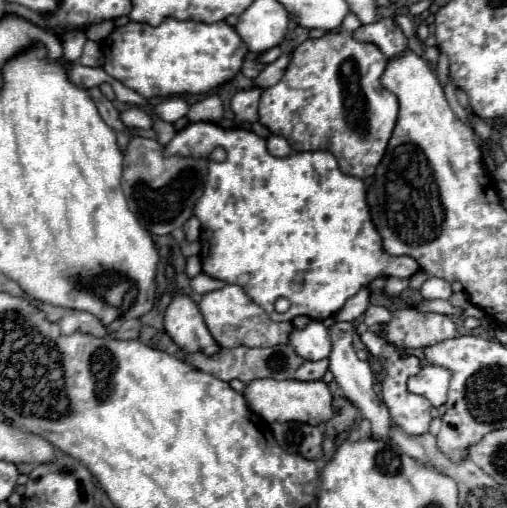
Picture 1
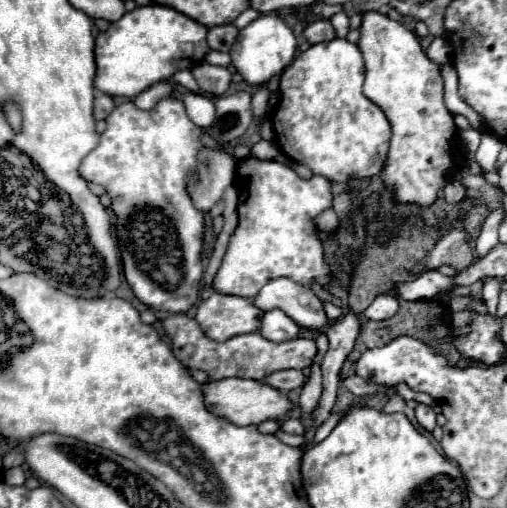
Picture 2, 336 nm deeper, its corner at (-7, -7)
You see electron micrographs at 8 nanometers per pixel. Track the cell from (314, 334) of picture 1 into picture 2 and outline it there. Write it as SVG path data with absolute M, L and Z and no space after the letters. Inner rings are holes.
M273 309L267 311L261 319L261 331L259 331L265 339L271 341L289 341L295 339L299 333L297 323L293 323L293 319L289 319L281 309Z

